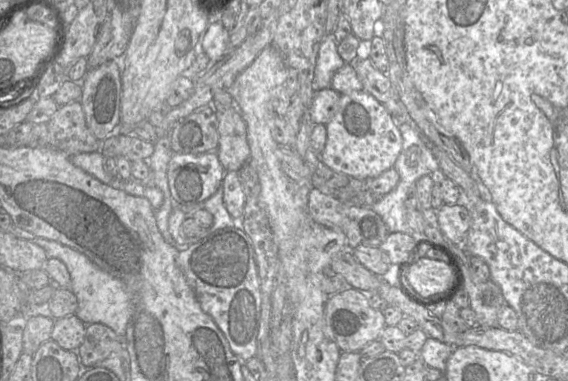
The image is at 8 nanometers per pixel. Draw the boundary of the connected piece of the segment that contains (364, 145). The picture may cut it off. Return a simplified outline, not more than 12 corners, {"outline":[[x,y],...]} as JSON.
{"outline":[[366,91],[341,94],[320,161],[356,179],[393,168],[403,139]]}

